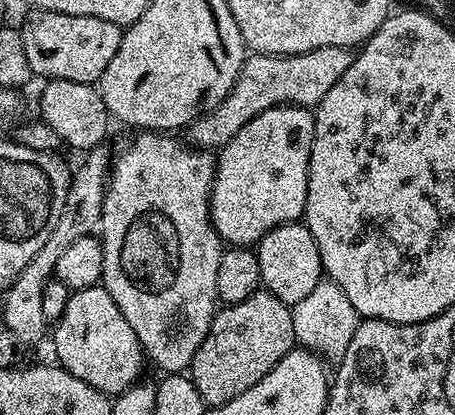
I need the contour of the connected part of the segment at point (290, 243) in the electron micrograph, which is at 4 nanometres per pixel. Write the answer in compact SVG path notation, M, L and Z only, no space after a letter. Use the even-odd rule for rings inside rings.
M306 224L278 225L258 241L257 252L262 288L277 299L281 299L281 303L292 307L301 303L301 299L305 299L305 295L309 295L309 291L313 291L313 287L317 287L317 283L324 280L321 255Z

